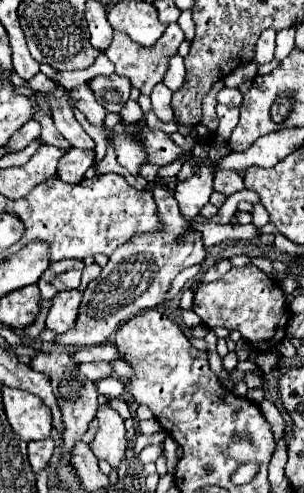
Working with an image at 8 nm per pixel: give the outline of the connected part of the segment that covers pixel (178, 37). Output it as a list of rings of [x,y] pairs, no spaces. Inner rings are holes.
[[[171,23],[167,27],[167,31],[163,33],[163,37],[153,47],[141,47],[141,45],[133,43],[129,37],[125,37],[125,33],[117,33],[115,31],[113,33],[113,41],[111,41],[109,49],[105,51],[105,55],[115,65],[115,73],[117,75],[129,77],[133,87],[137,87],[143,95],[151,95],[153,87],[163,81],[163,75],[169,69],[169,59],[173,55],[177,55],[177,49],[179,49],[183,39],[185,39],[185,35],[183,35],[183,29],[179,27],[179,23]]]

